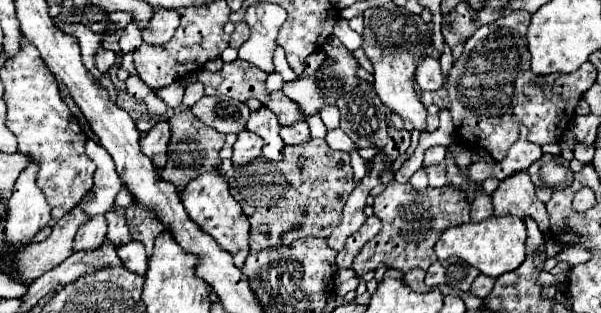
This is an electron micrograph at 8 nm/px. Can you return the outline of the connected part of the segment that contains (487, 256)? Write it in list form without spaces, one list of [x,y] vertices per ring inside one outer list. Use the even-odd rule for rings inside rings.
[[[492,216],[482,222],[468,222],[468,224],[448,228],[436,242],[434,250],[436,250],[438,260],[448,260],[450,256],[456,256],[456,258],[466,260],[470,266],[478,268],[484,276],[496,278],[504,272],[516,270],[524,262],[524,240],[526,240],[526,226],[522,218]]]

